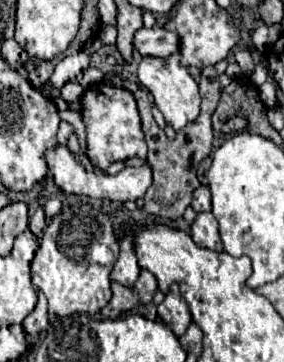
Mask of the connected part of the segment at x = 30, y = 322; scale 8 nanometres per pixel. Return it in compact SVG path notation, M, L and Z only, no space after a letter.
M37 290L37 294L39 294L39 302L37 302L37 306L35 306L35 310L23 320L23 330L25 330L25 334L39 334L41 330L45 330L47 328L47 300L45 300L45 296L43 296L43 292L39 292Z

